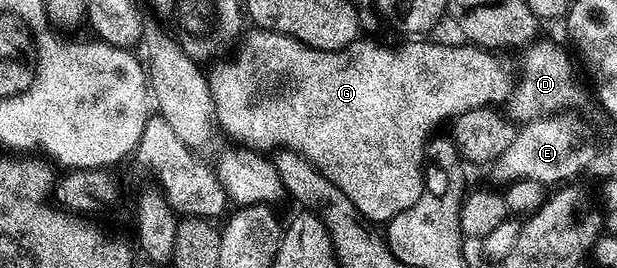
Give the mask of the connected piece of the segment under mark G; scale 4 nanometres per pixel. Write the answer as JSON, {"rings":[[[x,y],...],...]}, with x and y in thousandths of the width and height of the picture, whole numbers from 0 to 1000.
{"rings":[[[408,112],[408,123],[402,138],[399,134],[387,153],[387,164],[391,164],[389,183],[382,194],[382,224],[357,224],[345,246],[344,269],[340,254],[335,272],[337,332],[344,343],[344,384],[353,407],[355,489],[358,478],[376,519],[371,526],[405,552],[412,567],[441,575],[449,560],[465,560],[480,567],[485,582],[493,582],[522,653],[535,664],[535,679],[541,679],[541,694],[548,694],[548,709],[554,709],[554,724],[561,724],[561,739],[567,739],[567,754],[574,754],[577,780],[598,828],[635,821],[652,784],[658,784],[665,769],[671,769],[671,754],[677,754],[677,739],[687,705],[687,634],[690,623],[687,560],[694,545],[697,511],[708,489],[705,478],[718,448],[721,455],[731,451],[734,440],[749,429],[755,410],[812,392],[817,377],[822,377],[830,328],[828,291],[825,299],[815,246],[797,213],[802,205],[796,190],[763,157],[699,164],[699,146],[674,142],[666,157],[655,157],[661,164],[648,164],[643,179],[634,179],[629,164],[608,164],[603,149],[579,142],[572,164],[562,164],[558,179],[522,187],[506,179],[488,157],[488,149],[478,149],[475,134],[451,127],[449,119]]]}

